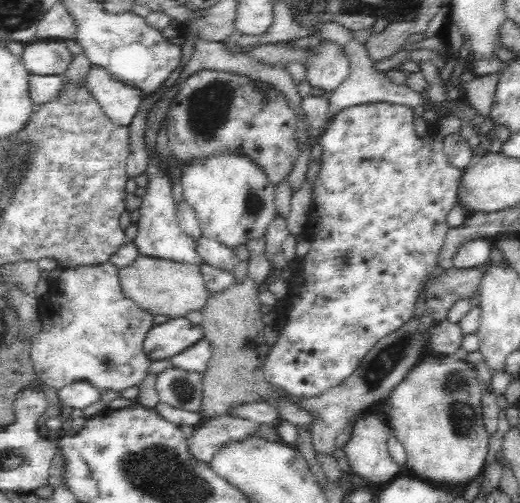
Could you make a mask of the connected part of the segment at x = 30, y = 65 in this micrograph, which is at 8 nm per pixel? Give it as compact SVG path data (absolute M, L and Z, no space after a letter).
M33 41L23 49L21 63L30 74L63 75L72 61L65 41Z

